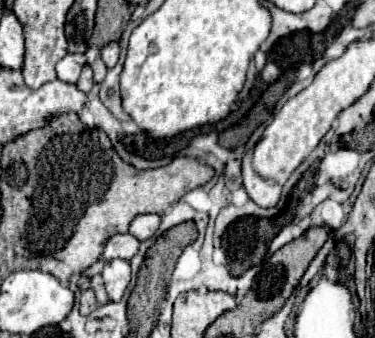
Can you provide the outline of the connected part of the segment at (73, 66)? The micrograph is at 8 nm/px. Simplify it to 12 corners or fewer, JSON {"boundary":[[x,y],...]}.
{"boundary":[[66,54],[56,64],[60,80],[76,84],[86,54]]}

